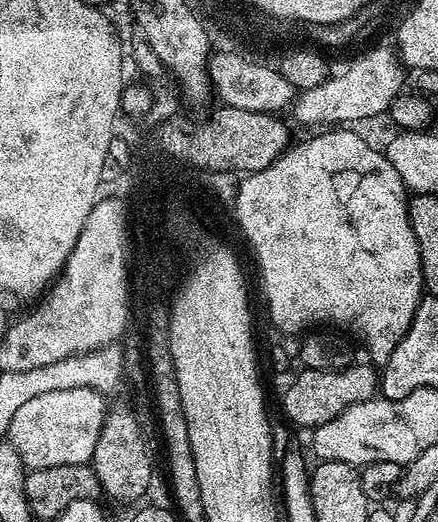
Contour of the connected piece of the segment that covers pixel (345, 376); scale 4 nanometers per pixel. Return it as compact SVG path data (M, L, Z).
M369 362L360 363L342 371L299 370L299 375L287 385L282 395L283 413L296 426L313 429L324 425L324 421L332 421L332 417L336 417L344 408L375 398L380 387L379 372Z

